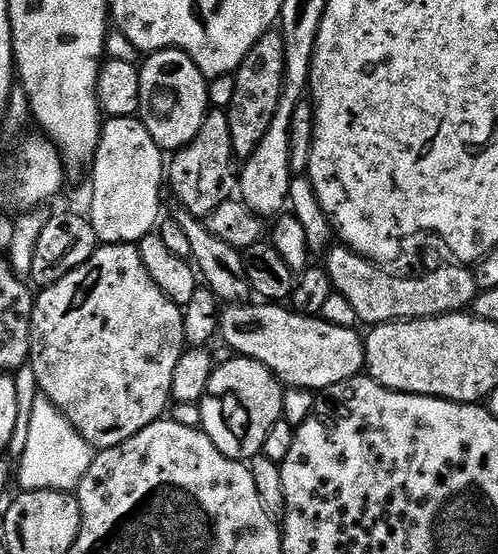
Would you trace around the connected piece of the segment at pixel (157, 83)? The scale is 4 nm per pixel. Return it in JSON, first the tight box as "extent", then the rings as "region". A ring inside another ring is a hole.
{"extent":[139,49,211,151],"region":[[[160,49],[150,53],[140,62],[139,68],[139,120],[147,127],[162,151],[176,151],[187,147],[191,139],[199,135],[211,108],[209,81],[182,49]]]}

